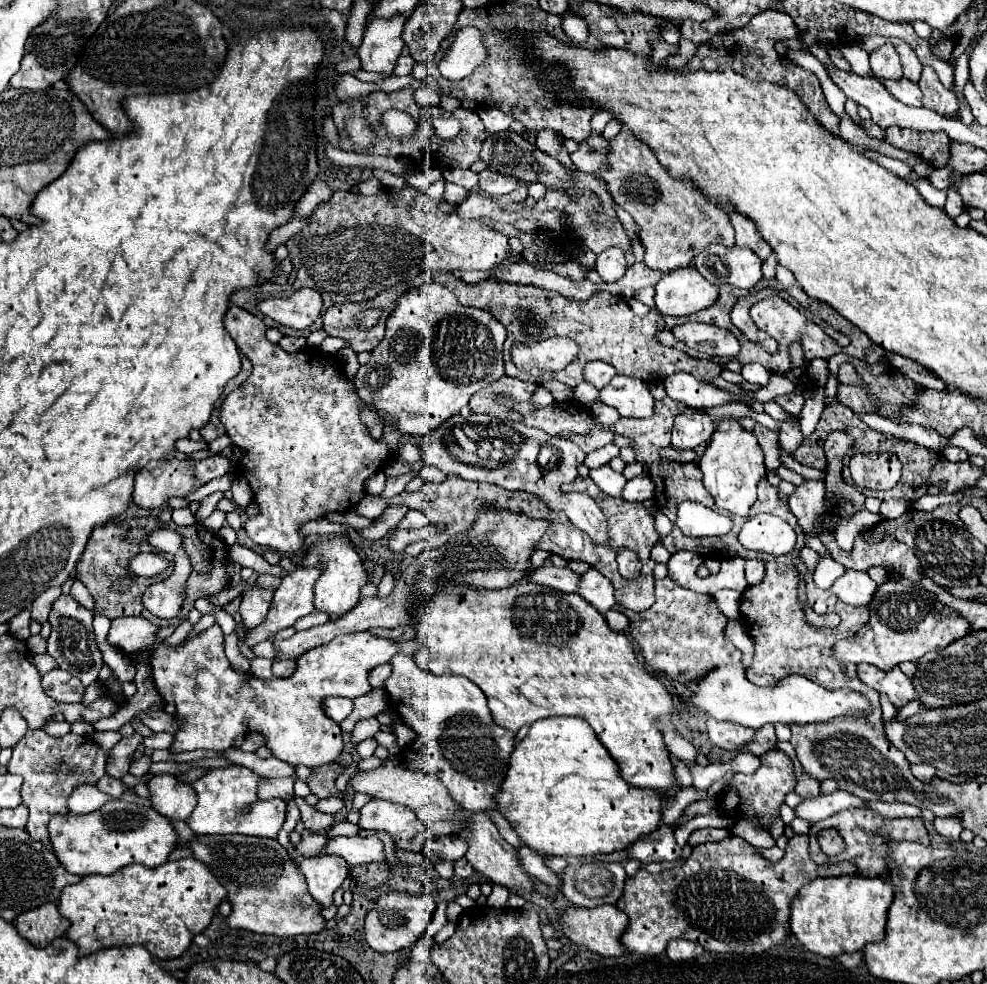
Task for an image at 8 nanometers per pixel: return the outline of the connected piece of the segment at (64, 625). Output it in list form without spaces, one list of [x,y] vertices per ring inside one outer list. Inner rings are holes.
[[[61,595],[49,613],[51,635],[47,639],[47,653],[57,661],[59,669],[65,669],[79,677],[85,685],[91,685],[99,679],[99,671],[103,667],[101,651],[97,649],[95,633],[93,633],[93,613],[79,605],[71,595]]]

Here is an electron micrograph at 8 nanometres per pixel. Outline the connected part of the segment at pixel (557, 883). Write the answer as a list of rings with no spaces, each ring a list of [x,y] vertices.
[[[523,845],[523,847],[517,847],[517,853],[519,853],[519,859],[521,859],[521,867],[523,867],[527,873],[531,873],[533,877],[549,883],[550,886],[560,891],[561,881],[560,879],[555,879],[553,871],[543,863],[543,859],[545,859],[543,855],[531,851],[531,849],[525,847],[525,845]]]

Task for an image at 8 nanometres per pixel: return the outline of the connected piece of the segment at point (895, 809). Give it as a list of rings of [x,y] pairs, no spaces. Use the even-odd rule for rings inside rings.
[[[873,801],[869,803],[871,809],[875,809],[877,813],[881,813],[883,817],[919,817],[921,809],[915,805],[907,805],[907,803],[881,803],[881,801]]]

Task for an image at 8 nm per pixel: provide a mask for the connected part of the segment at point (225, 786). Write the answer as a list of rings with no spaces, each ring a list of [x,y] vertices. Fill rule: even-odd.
[[[229,767],[229,769],[211,769],[205,777],[193,781],[193,789],[197,791],[197,807],[187,819],[189,827],[199,835],[253,835],[253,837],[271,837],[277,839],[285,815],[287,803],[283,799],[259,801],[257,797],[257,781],[259,775],[249,771],[247,767]],[[249,805],[249,813],[245,807]]]

